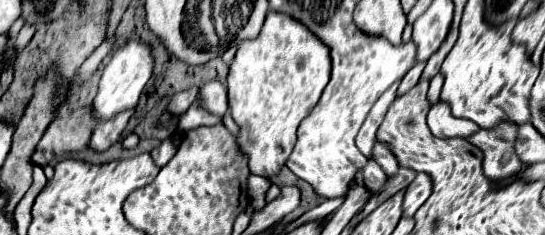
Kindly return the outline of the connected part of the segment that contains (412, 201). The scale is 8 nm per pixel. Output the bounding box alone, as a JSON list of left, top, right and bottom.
[404,172,432,218]

